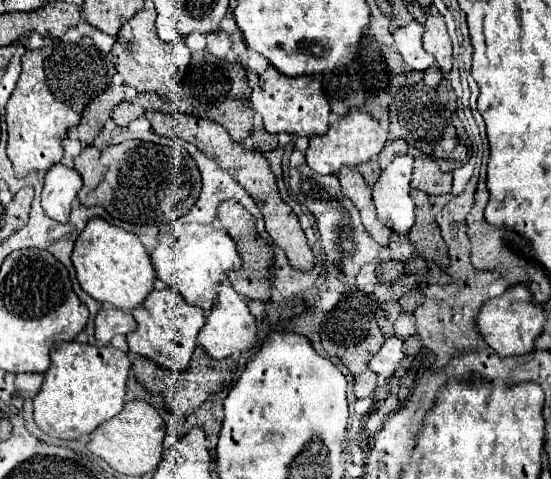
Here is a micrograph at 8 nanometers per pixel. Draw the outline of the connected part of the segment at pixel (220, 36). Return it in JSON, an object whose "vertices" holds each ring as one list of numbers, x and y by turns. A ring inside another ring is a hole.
{"vertices":[[213,31,207,33,207,49,215,55,215,57,225,57,227,51,231,49,231,41,229,35,223,31]]}

